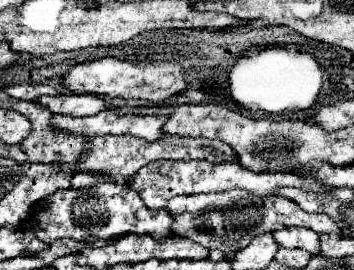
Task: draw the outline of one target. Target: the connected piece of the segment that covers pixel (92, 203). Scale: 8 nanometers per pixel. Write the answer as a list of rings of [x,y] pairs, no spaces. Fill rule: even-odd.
[[[98,183],[94,187],[86,189],[66,189],[58,191],[52,197],[38,201],[31,211],[29,222],[32,229],[40,230],[40,239],[54,243],[62,237],[72,237],[76,241],[96,241],[96,239],[108,239],[116,235],[136,233],[136,235],[152,235],[156,241],[166,241],[176,237],[172,231],[172,215],[168,209],[152,211],[144,205],[142,197],[134,193],[134,189],[120,183]]]

